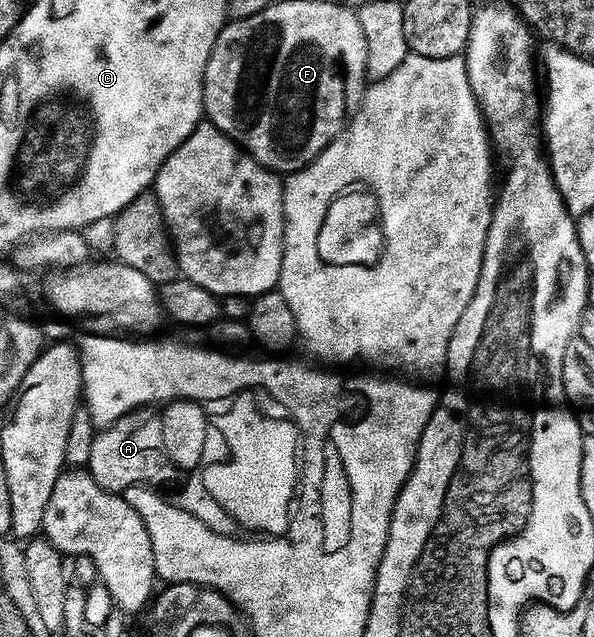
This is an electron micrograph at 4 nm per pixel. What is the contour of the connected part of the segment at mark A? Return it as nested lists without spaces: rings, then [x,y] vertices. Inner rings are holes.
[[[136,410],[111,424],[96,431],[93,450],[89,450],[89,462],[86,471],[101,486],[110,492],[123,493],[135,484],[156,486],[164,477],[171,476],[170,451],[162,438],[162,422],[158,411]]]

